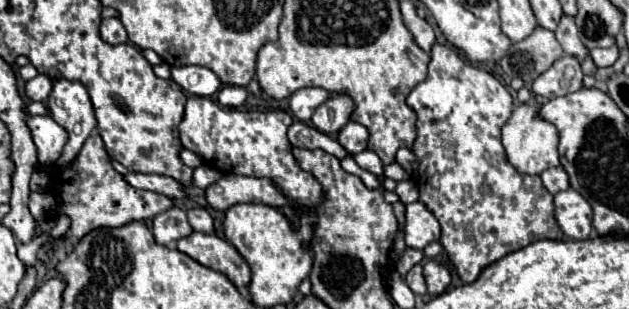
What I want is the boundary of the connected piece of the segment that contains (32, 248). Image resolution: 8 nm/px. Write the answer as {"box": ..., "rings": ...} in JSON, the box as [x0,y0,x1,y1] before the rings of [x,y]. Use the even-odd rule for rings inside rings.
{"box":[17,235,47,267],"rings":[[[41,235],[41,237],[35,237],[33,241],[17,247],[19,259],[25,263],[25,267],[33,267],[33,265],[37,263],[37,251],[39,251],[39,247],[45,245],[45,243],[47,243],[47,235]]]}

